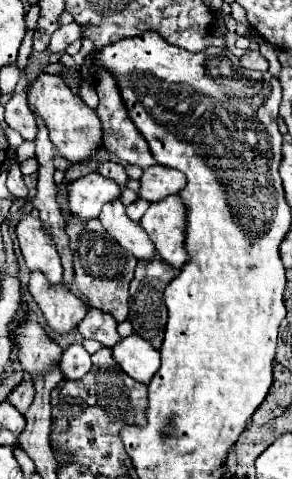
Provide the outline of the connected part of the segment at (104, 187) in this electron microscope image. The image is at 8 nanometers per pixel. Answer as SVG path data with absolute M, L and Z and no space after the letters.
M98 172L86 174L70 184L70 212L80 218L96 218L104 204L116 200L122 188Z

